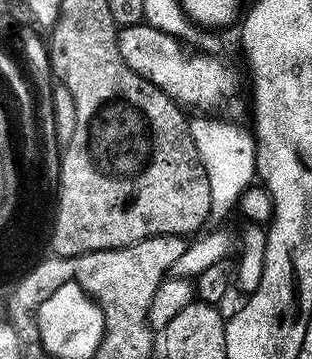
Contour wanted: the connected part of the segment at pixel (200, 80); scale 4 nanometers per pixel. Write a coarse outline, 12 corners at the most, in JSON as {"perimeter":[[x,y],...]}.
{"perimeter":[[146,22],[120,28],[135,73],[209,113],[235,93],[230,67]]}

